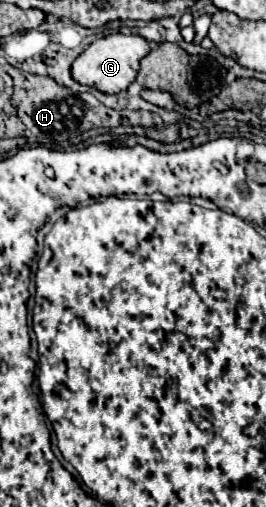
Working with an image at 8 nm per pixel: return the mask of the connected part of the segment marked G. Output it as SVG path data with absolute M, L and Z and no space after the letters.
M110 33L98 41L94 41L88 49L84 49L76 61L72 63L72 79L80 85L88 85L92 89L98 89L106 95L116 95L120 91L126 91L128 85L136 79L140 59L150 51L150 43L138 35L122 35L122 33Z

